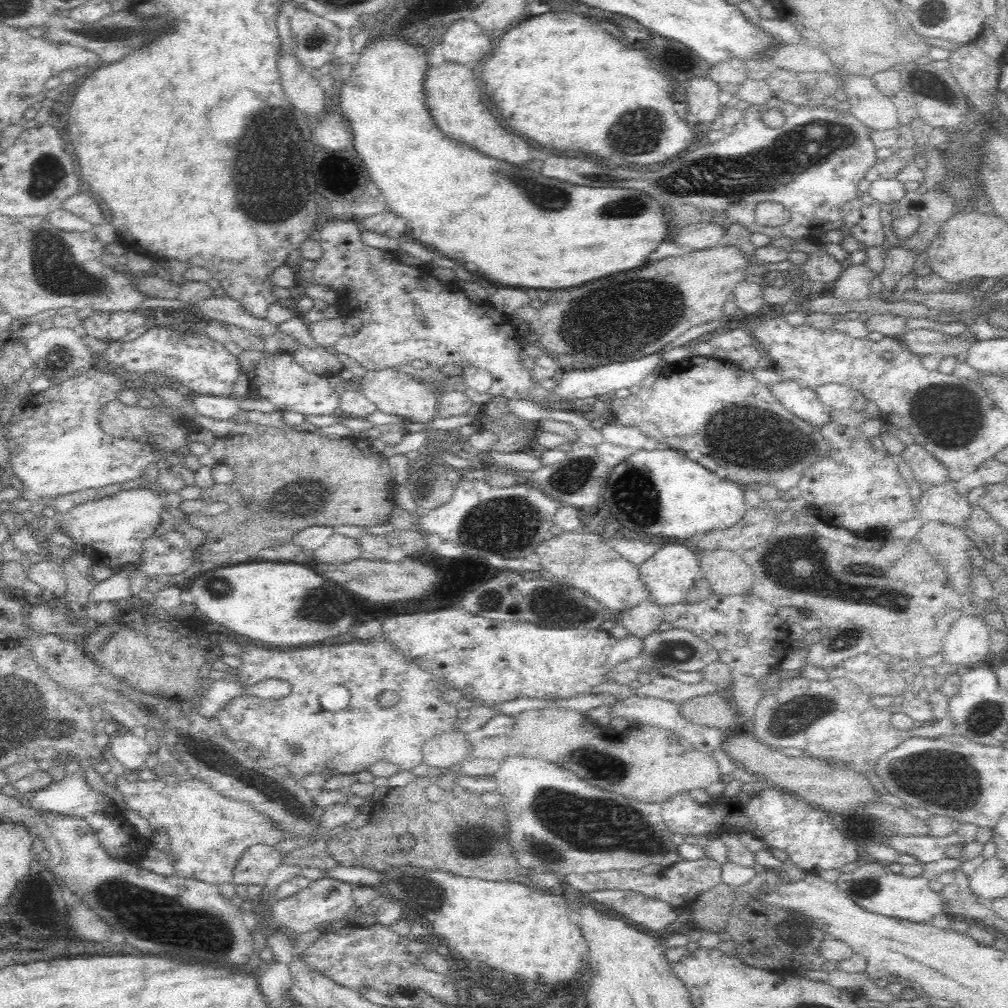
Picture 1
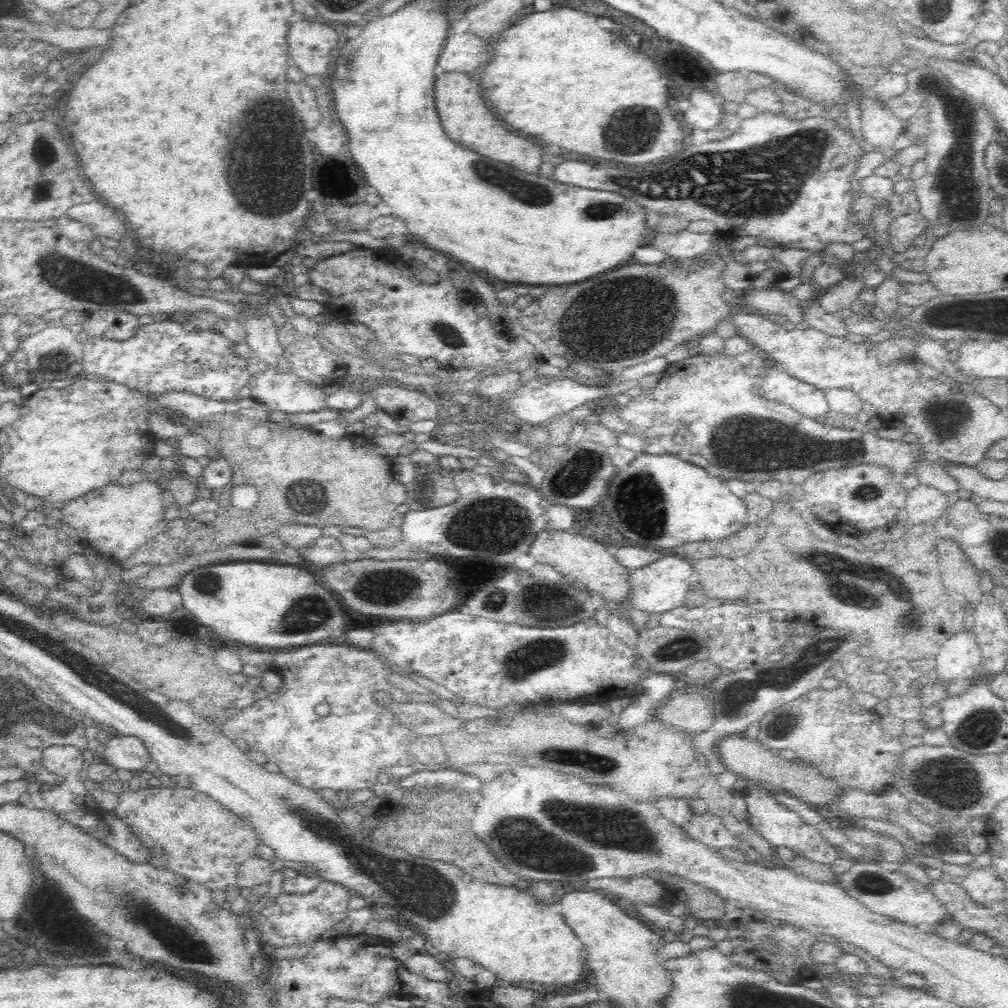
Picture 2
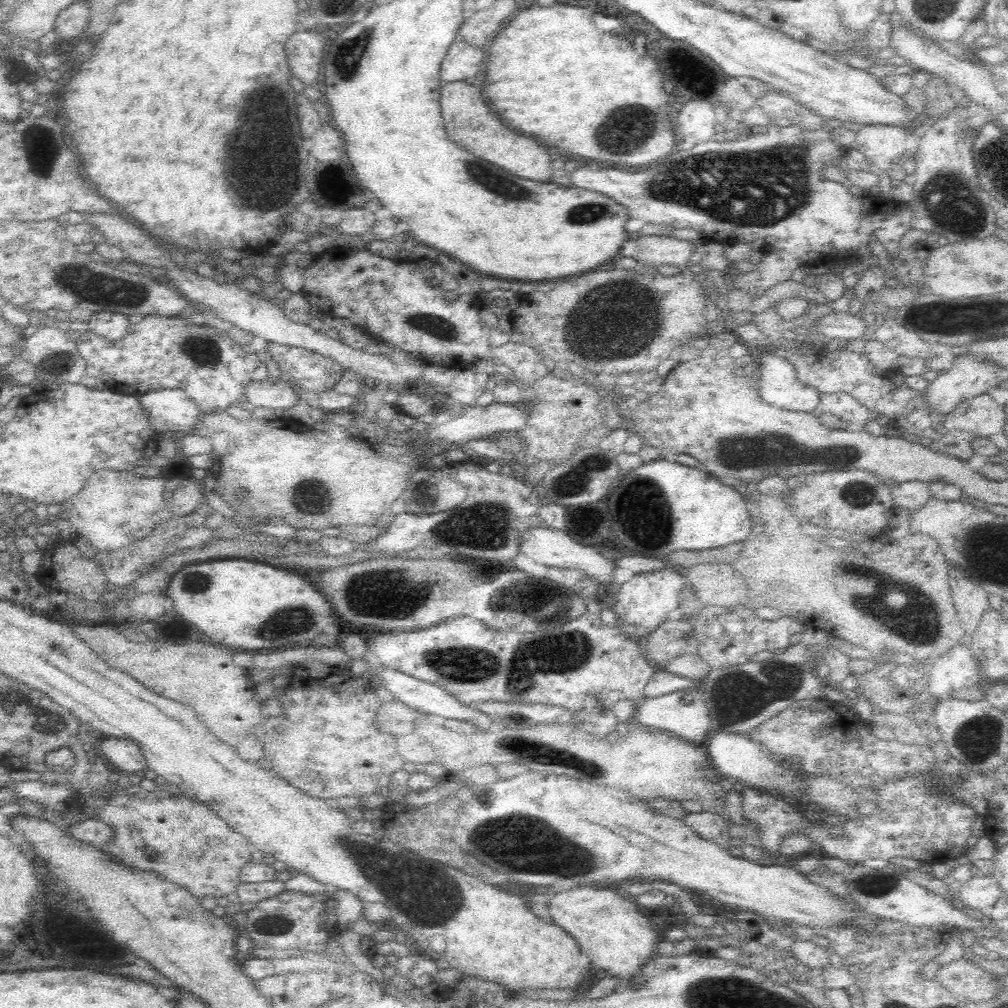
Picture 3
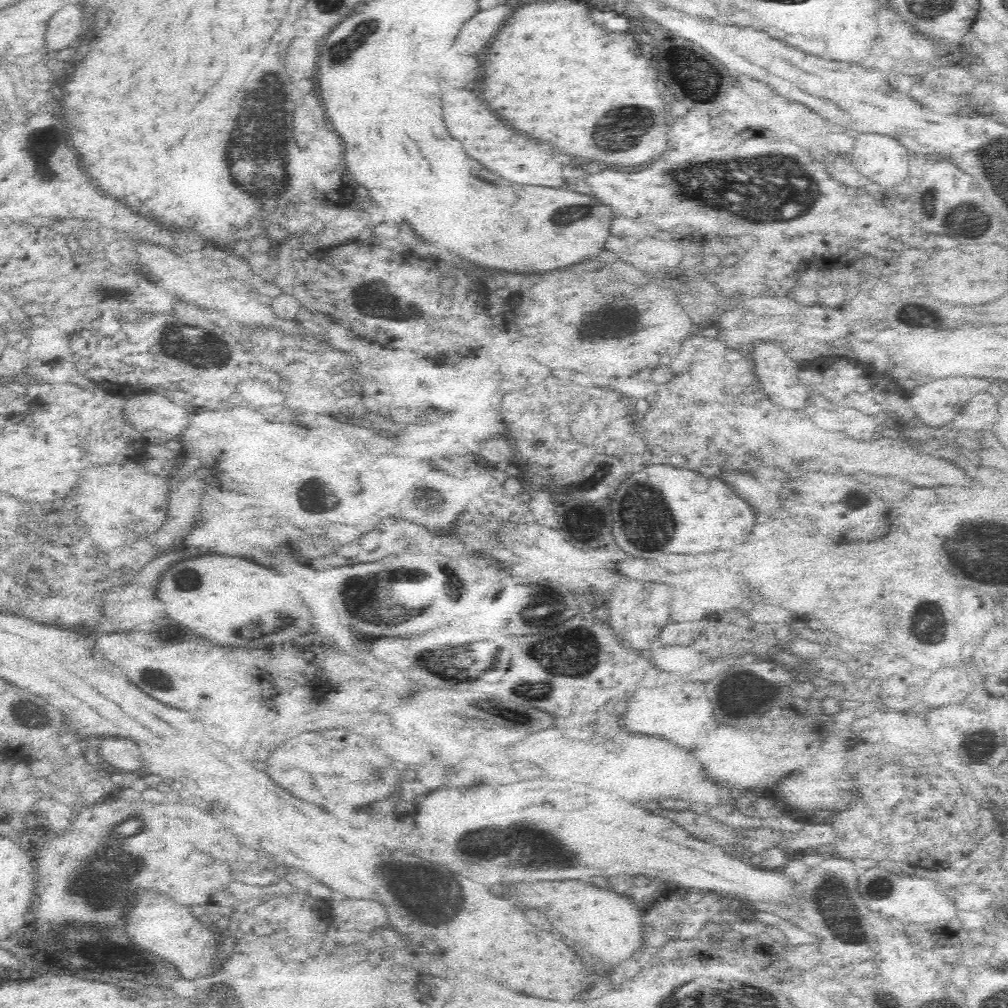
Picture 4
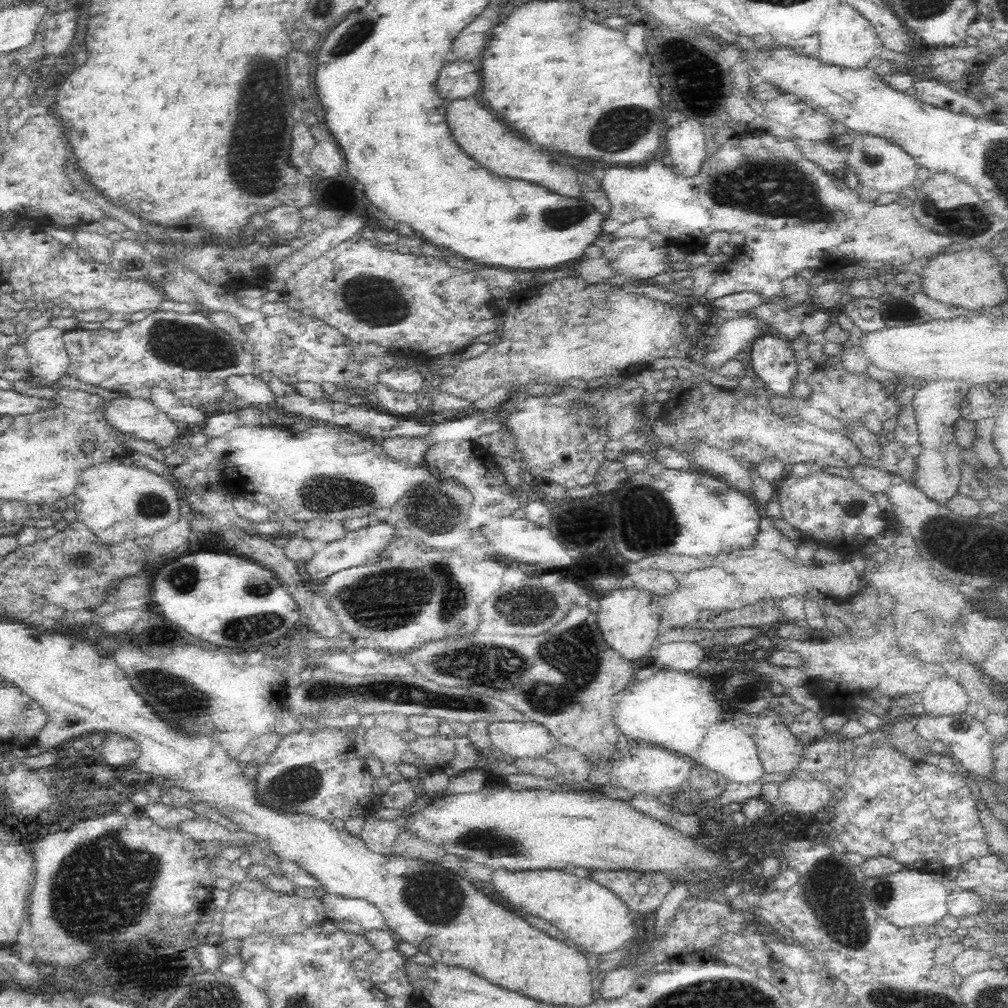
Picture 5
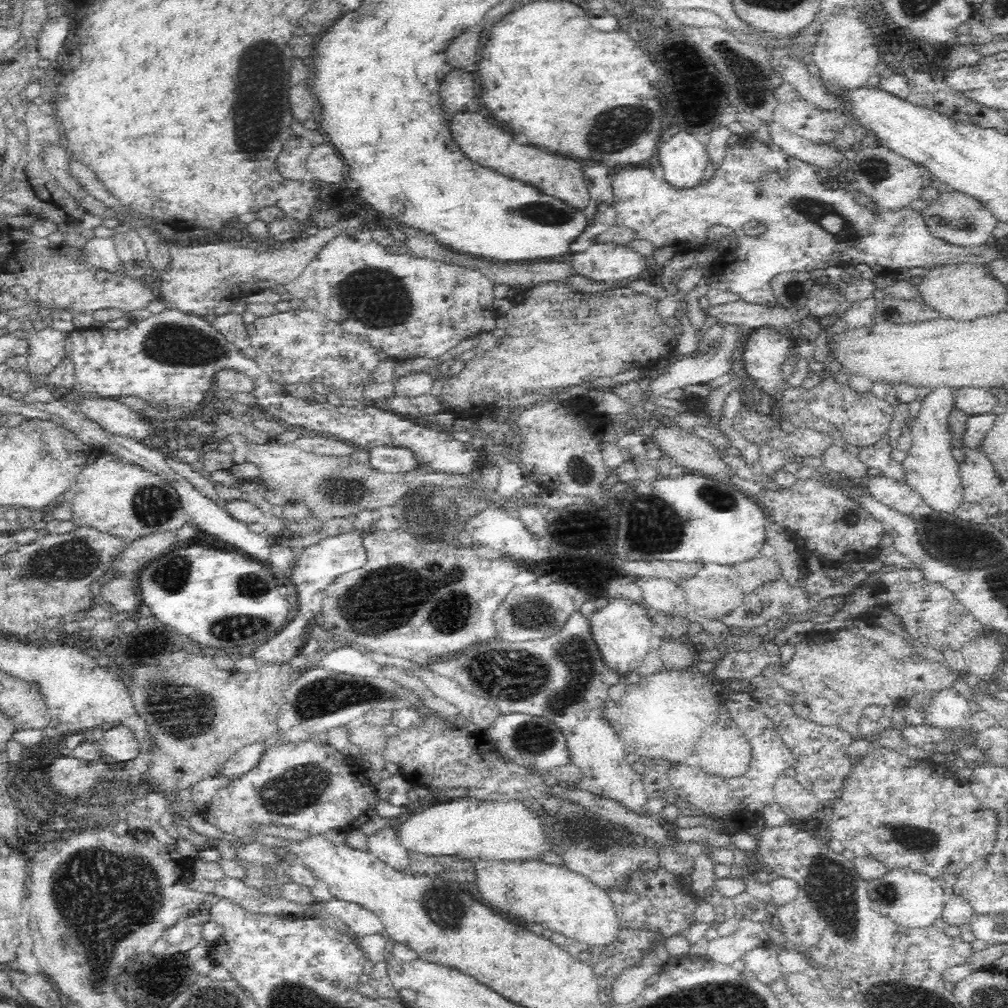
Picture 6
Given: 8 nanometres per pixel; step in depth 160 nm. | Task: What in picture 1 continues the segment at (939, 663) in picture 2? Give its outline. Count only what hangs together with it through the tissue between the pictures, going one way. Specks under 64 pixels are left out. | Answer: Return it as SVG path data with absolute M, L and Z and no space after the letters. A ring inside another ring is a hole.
M962 614L944 637L942 656L944 662L958 670L980 668L988 661L988 628L977 615Z

